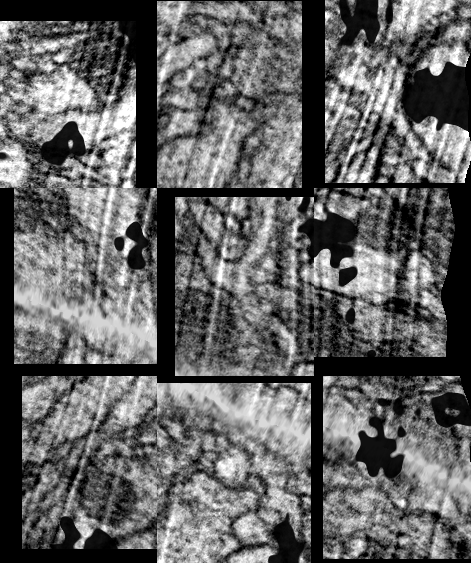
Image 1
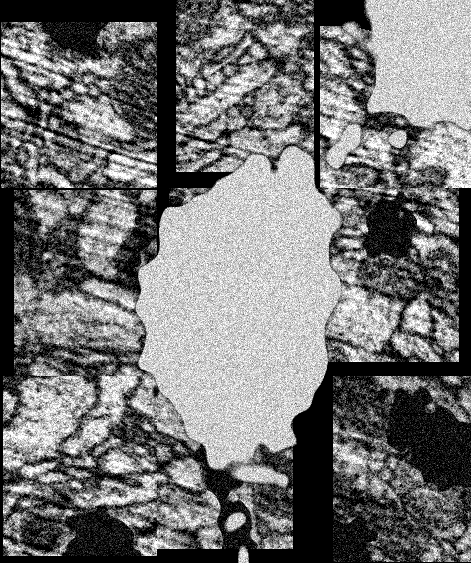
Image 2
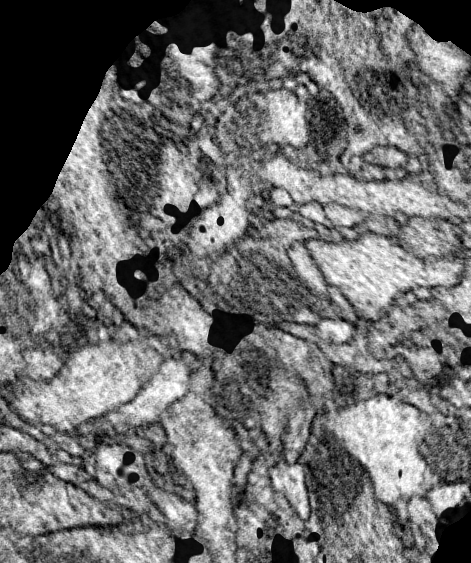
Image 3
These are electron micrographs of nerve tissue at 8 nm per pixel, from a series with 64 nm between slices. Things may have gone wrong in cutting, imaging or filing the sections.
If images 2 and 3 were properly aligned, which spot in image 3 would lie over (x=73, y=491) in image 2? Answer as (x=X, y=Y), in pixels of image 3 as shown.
(x=62, y=461)

